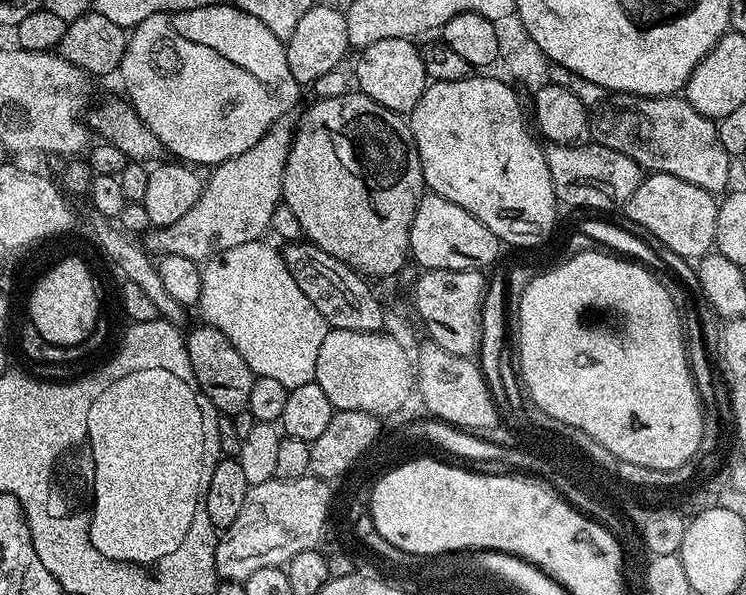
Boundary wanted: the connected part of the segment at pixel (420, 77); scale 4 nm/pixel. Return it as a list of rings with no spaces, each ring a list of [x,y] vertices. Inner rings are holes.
[[[385,38],[366,46],[357,56],[355,87],[363,92],[378,106],[386,106],[386,110],[410,114],[422,98],[424,89],[430,81],[426,74],[426,66],[420,57],[421,49],[415,48],[409,38]]]

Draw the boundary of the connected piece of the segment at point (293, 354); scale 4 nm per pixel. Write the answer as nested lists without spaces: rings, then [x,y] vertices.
[[[258,239],[242,246],[234,246],[218,256],[213,256],[203,265],[198,310],[207,323],[222,330],[222,334],[230,338],[238,354],[246,358],[253,377],[274,378],[291,390],[315,381],[318,350],[322,346],[322,338],[326,338],[329,324],[314,303],[302,294],[301,287],[294,282],[281,253],[264,243],[263,239]]]

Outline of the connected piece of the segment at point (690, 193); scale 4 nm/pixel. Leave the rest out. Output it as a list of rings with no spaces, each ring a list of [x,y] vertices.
[[[661,172],[645,175],[638,190],[634,190],[628,200],[627,212],[637,224],[637,229],[645,228],[649,232],[647,235],[657,245],[665,244],[674,255],[684,260],[696,262],[713,251],[718,226],[718,200],[713,193],[702,190],[702,186],[694,186],[694,182],[686,182],[682,178],[674,178],[674,174]]]

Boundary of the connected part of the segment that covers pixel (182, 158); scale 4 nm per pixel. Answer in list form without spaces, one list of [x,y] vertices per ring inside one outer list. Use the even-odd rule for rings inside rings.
[[[217,2],[214,6],[202,6],[181,12],[155,12],[150,14],[150,18],[146,18],[141,24],[131,29],[126,54],[118,69],[118,76],[124,79],[124,88],[128,91],[127,99],[132,108],[139,114],[144,126],[150,128],[153,134],[157,136],[158,142],[163,144],[168,152],[172,151],[176,155],[173,157],[177,161],[189,166],[197,166],[196,164],[215,166],[234,158],[238,154],[246,154],[246,150],[250,150],[250,146],[254,146],[258,142],[258,138],[262,138],[262,134],[266,134],[266,130],[275,120],[280,120],[293,111],[291,108],[295,106],[296,99],[302,92],[302,85],[294,78],[294,74],[290,74],[284,46],[285,41],[279,40],[277,36],[272,34],[269,27],[262,26],[262,22],[258,22],[258,18],[246,14],[232,2],[228,2],[228,4]]]

